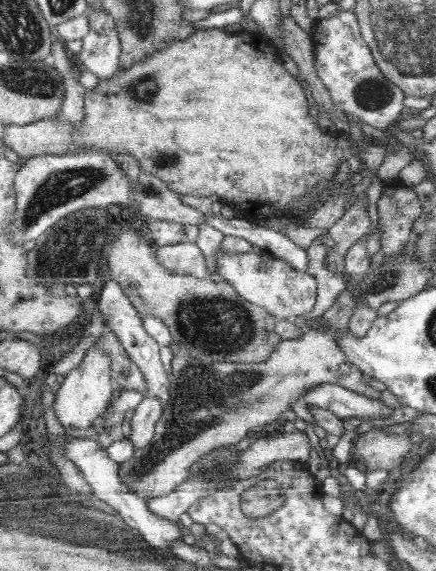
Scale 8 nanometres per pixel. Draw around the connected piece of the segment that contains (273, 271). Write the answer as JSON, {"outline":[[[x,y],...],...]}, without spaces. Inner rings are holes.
{"outline":[[[218,251],[217,263],[223,279],[230,282],[244,299],[264,308],[276,319],[293,321],[314,309],[317,300],[315,276],[312,273],[296,271],[291,263],[276,258],[268,251],[261,254],[226,254]]]}

